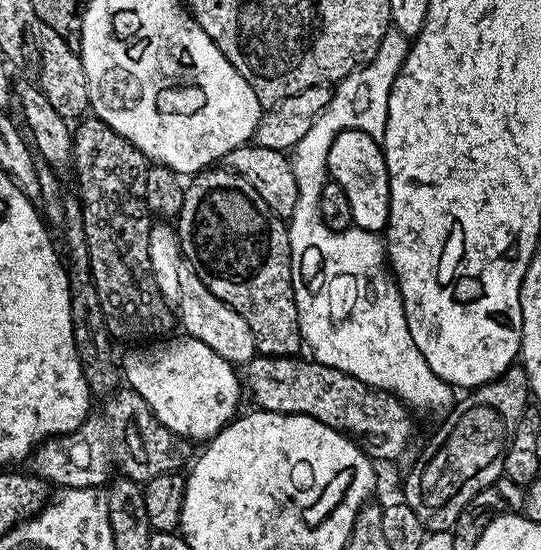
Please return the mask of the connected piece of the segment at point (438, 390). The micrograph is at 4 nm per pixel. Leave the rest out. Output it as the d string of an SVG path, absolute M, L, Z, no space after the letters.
M387 30L380 42L380 50L373 58L355 72L349 72L344 79L337 81L328 106L322 111L320 118L312 126L312 130L308 130L308 134L304 134L304 138L300 138L300 142L292 150L294 173L298 179L298 197L294 212L288 218L290 273L302 338L308 352L310 348L309 355L313 359L319 364L332 366L364 382L367 388L379 388L385 392L391 392L411 409L442 407L445 409L451 403L451 385L445 384L434 373L432 366L428 366L424 354L420 354L416 342L412 342L412 334L404 322L402 296L398 293L398 285L388 267L383 237L379 233L366 232L355 226L330 228L322 221L318 213L320 190L326 185L328 179L326 159L334 136L347 128L371 134L385 133L388 122L388 94L392 94L392 82L410 46L411 41L404 33Z

